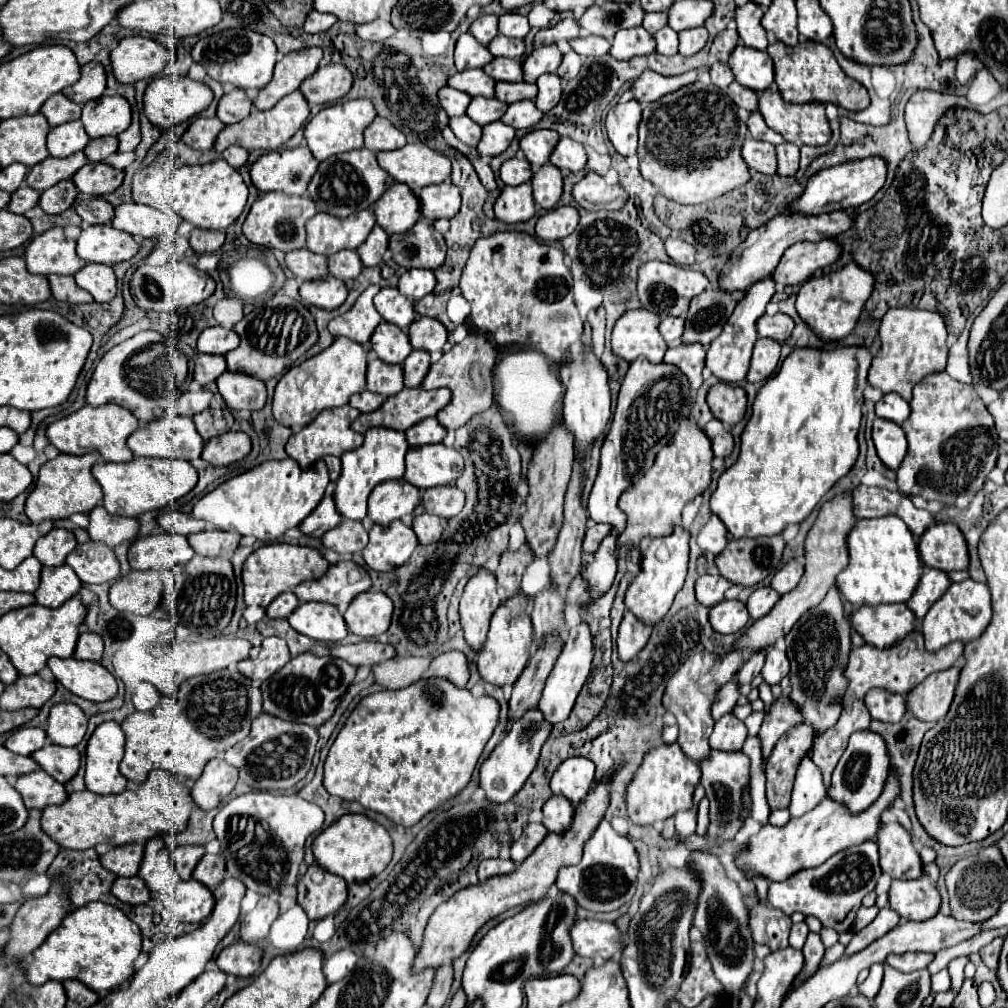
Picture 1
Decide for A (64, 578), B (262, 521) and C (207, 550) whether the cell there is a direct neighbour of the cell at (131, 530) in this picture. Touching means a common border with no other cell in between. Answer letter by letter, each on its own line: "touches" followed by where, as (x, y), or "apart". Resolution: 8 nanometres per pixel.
A: apart
B: apart
C: apart

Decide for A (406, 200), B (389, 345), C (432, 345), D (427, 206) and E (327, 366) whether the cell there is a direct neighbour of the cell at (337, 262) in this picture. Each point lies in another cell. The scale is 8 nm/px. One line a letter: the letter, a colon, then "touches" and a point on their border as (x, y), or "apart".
A: apart
B: apart
C: apart
D: apart
E: apart

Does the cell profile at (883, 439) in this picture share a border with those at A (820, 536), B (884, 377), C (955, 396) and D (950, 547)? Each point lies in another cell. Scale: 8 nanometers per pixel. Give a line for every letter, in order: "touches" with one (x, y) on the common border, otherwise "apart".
A: apart
B: apart
C: touches (906, 448)
D: apart

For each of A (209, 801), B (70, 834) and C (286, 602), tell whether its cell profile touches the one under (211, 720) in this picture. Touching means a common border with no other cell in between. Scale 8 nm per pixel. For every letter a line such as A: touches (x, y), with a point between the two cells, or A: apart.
A: touches (207, 763)
B: touches (157, 768)
C: apart

